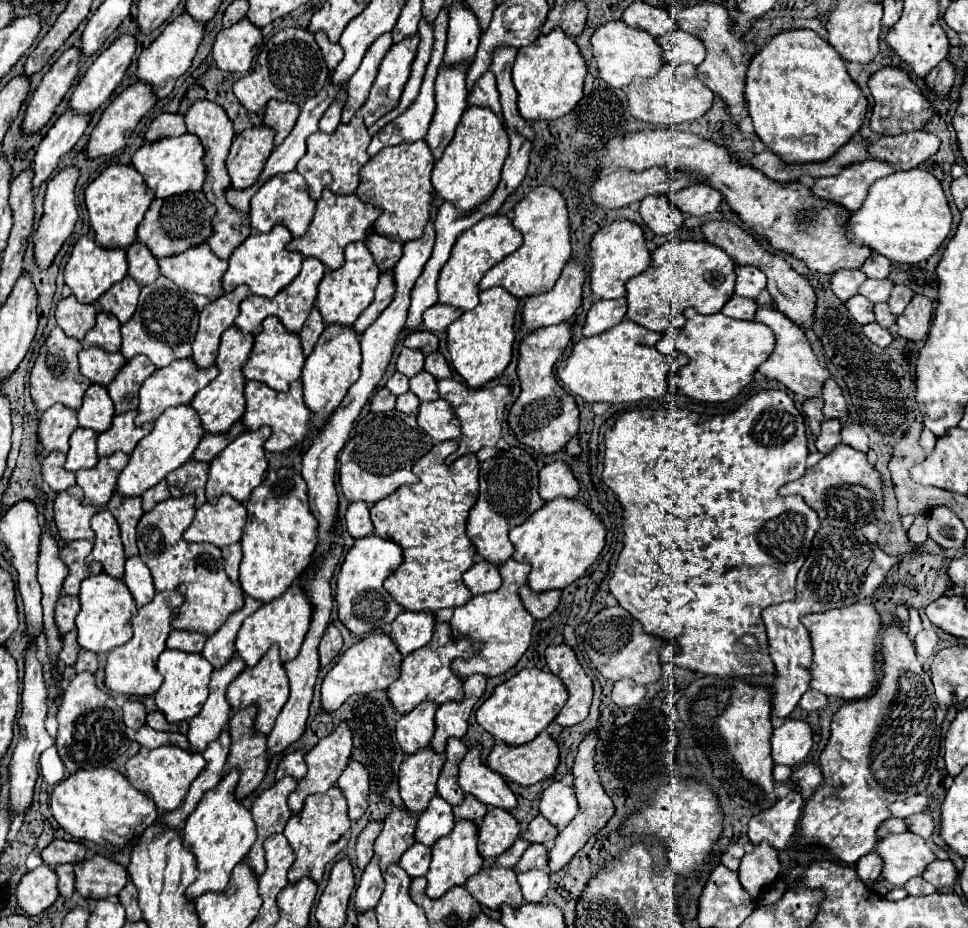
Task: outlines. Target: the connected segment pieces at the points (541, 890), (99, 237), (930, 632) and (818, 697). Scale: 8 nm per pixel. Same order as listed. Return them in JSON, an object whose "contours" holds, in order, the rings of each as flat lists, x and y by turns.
{"contours":[[[540,869,522,871,518,875,518,883,522,887,524,901,530,901,530,903,544,901,544,895,548,889,548,873,546,871,540,871]],[[132,165,106,167,84,191,86,207,90,213,90,225,96,231,96,243,102,247,128,247,136,241,136,229,144,219,154,191,144,183,142,175]],[[922,629,918,635,916,635,916,655,920,661,926,661,934,649,938,645,938,633,936,629]],[[808,689,808,691,802,695,802,699,800,699,800,707,802,707,804,711,820,711,820,709,824,709,826,705,828,705,828,697,826,697,824,693,816,691,816,689]]]}

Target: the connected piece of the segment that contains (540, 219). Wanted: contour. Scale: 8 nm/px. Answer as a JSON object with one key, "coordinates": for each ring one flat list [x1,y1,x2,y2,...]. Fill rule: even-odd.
{"coordinates":[[540,185,540,187,532,189,526,195,526,199,516,203,512,223,524,235,524,245,492,267,482,277,480,289,500,285,518,299,552,289,556,279,560,277,564,265,568,263,568,259,572,255,568,205,566,205,564,195,552,185]]}

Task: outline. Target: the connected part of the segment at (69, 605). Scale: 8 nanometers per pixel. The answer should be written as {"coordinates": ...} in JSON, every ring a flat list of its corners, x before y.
{"coordinates":[[62,595,56,603,56,623,58,631,64,635,74,629,74,617,80,611,80,599,72,595]]}

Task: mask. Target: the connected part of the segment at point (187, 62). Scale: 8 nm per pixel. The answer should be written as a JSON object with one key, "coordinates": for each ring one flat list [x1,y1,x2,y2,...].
{"coordinates":[[184,11,174,21,170,21,166,25,166,29,154,39,154,43,146,51,140,53,140,59,138,59,138,79,150,83,158,97,166,97,174,89,176,79,190,69,192,59,194,59,194,55,198,51,198,45,204,39,204,27,206,25,198,23,196,19,192,19,192,15,188,11]]}

